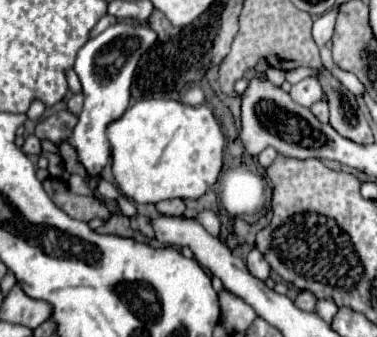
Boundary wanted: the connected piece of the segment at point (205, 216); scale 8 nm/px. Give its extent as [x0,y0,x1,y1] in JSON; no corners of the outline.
[194,210,220,236]

